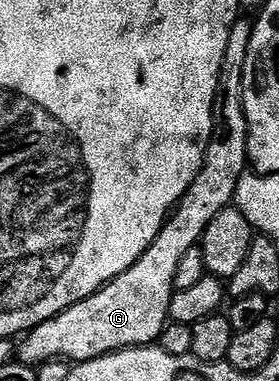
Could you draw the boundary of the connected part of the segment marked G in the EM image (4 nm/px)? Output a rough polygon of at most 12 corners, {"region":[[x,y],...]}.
{"region":[[252,20],[229,33],[201,173],[125,273],[17,347],[72,364],[146,347],[248,170]]}

